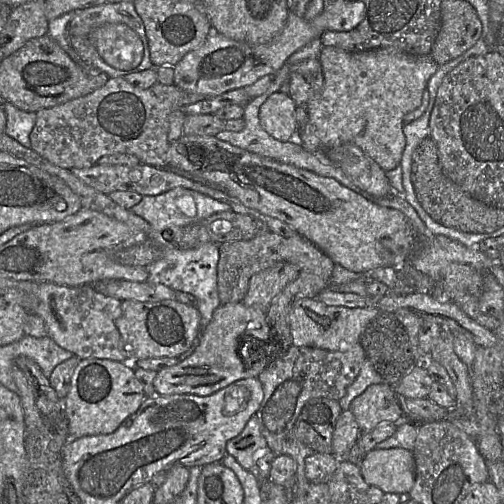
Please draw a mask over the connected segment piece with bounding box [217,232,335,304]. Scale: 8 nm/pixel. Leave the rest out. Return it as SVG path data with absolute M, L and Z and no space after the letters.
M267 232L250 240L229 241L219 245L217 289L221 303L242 302L252 276L281 262L292 263L301 272L312 272L322 277L329 282L330 287L335 262L326 253L301 235L284 237Z

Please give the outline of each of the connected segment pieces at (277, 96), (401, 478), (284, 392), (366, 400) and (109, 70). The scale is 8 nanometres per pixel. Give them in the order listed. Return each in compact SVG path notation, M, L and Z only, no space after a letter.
M278 91L268 97L260 107L260 124L273 138L295 141L298 133L296 104L286 91Z
M404 448L372 449L360 462L365 481L381 489L384 493L408 493L415 483L415 459L412 451Z
M360 343L344 352L329 351L313 347L296 347L292 345L280 357L276 354L276 360L257 377L262 383L264 391L263 401L256 412L261 433L266 439L268 448L271 449L276 456L288 455L296 461L297 471L295 474L294 496L303 495L310 485L310 482L305 475L305 461L306 458L315 452L311 447L297 441L293 435L294 424L300 415L303 406L307 401L313 398L329 398L339 401L345 396L348 387L358 376L364 361L365 352Z
M384 382L370 385L352 401L349 410L362 433L384 424L398 424L404 420L396 390Z
M134 2L106 3L69 12L49 21L48 35L86 72L103 72L109 78L124 78L126 75L153 68L145 26Z

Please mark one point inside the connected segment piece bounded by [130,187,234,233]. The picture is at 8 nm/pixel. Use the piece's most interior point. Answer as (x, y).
(177, 207)

